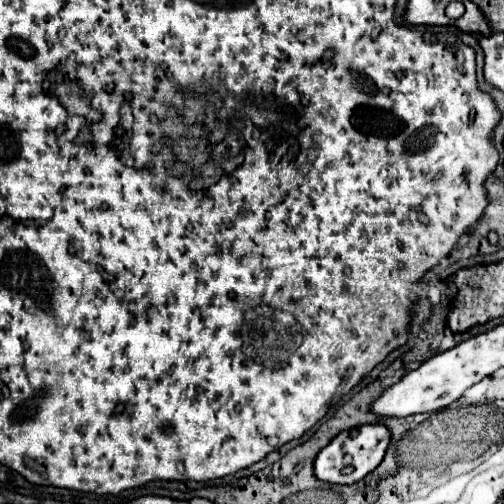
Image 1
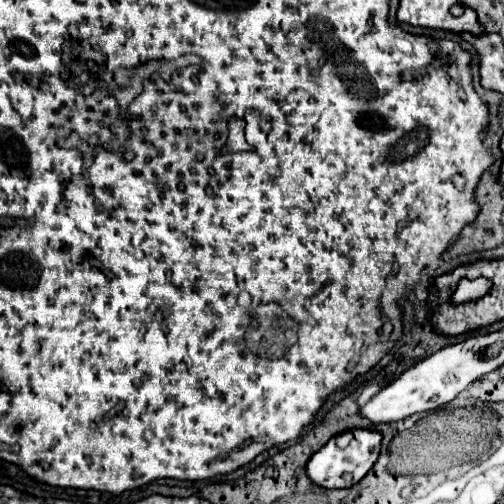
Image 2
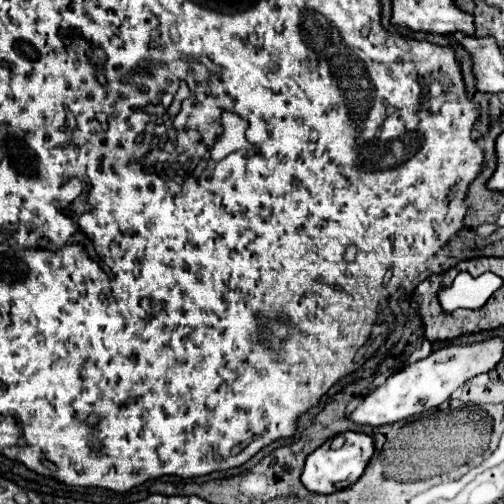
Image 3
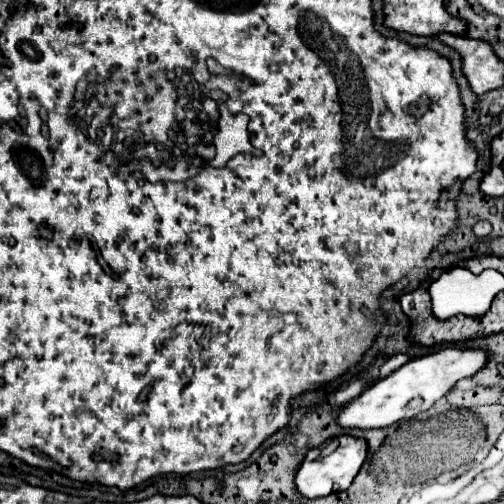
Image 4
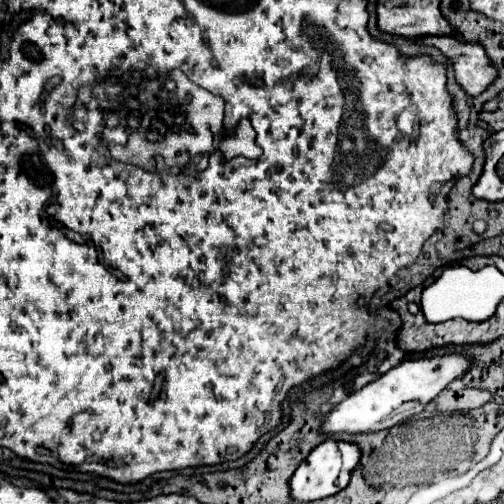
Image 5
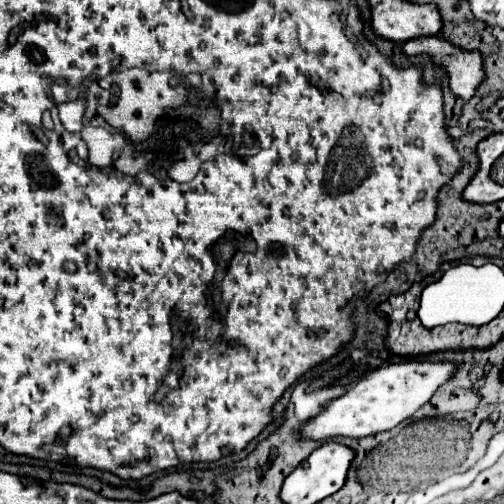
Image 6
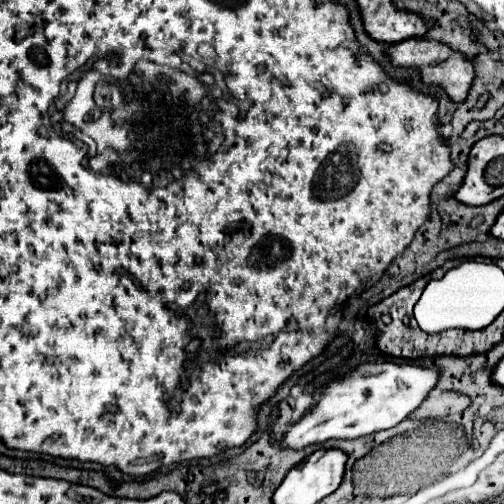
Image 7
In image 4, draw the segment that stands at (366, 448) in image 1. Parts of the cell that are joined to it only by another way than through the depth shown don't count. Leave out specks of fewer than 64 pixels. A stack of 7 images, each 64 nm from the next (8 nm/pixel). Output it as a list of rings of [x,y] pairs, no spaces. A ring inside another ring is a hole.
[[[340,436],[338,448],[330,454],[326,454],[324,446],[312,448],[306,454],[300,470],[296,472],[296,478],[294,478],[296,488],[304,498],[320,498],[320,496],[330,496],[334,492],[346,490],[352,484],[354,476],[358,474],[364,458],[366,458],[366,442],[352,436]]]

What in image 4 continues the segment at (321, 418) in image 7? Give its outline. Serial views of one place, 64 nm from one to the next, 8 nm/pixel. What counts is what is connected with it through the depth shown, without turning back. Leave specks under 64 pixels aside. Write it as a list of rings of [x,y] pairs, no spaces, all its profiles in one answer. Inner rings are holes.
[[[446,348],[442,352],[432,352],[420,358],[414,358],[400,366],[390,376],[378,380],[366,388],[360,396],[350,400],[344,408],[338,410],[334,422],[340,428],[386,428],[400,420],[410,420],[420,412],[426,412],[438,398],[442,398],[458,380],[472,376],[486,364],[486,352],[482,350],[458,350]]]

